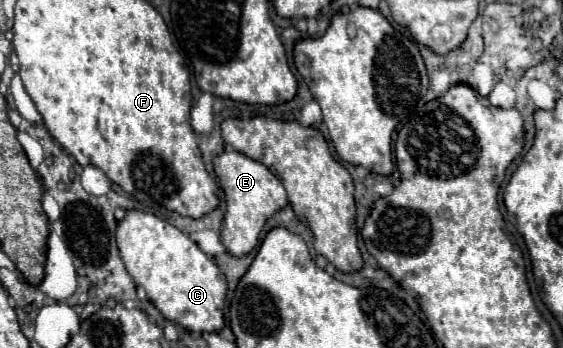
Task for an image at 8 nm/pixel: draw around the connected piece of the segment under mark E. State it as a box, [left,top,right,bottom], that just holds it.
[212,150,288,256]

